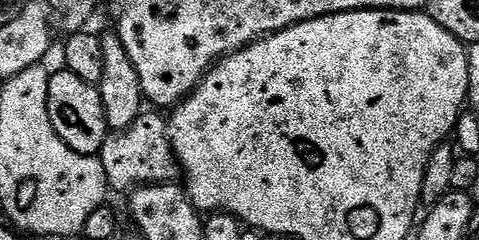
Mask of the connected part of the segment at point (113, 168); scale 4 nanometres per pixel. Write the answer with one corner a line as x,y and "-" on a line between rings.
155,110
140,112
133,126
123,132
111,132
101,146
98,157
112,193
130,194
145,184
169,184
178,181
181,176
179,159
175,157
171,145
168,117

